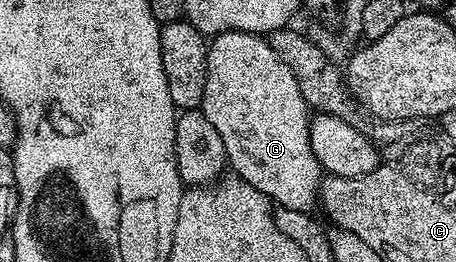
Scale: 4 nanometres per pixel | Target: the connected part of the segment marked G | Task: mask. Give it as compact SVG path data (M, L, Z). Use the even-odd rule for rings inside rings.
M226 30L211 39L202 111L222 138L227 165L235 177L258 188L277 207L311 211L317 205L322 171L310 148L310 110L304 105L304 91L294 80L294 72L278 60L267 37L247 30Z

